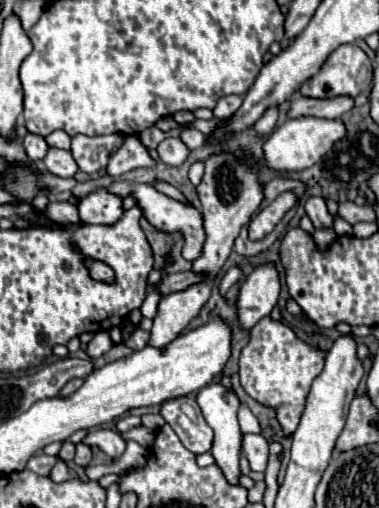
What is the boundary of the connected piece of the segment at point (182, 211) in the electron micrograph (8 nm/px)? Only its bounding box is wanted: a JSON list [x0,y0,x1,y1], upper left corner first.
[107,182,205,260]

